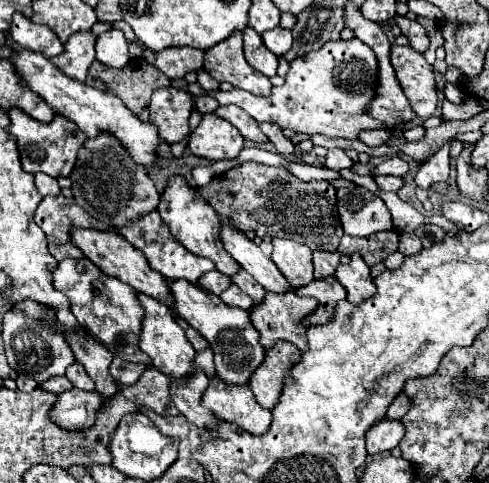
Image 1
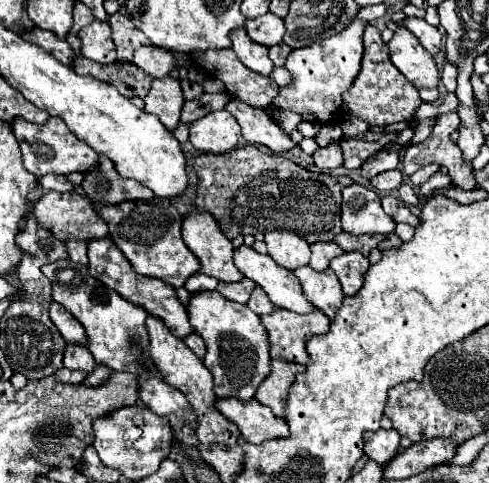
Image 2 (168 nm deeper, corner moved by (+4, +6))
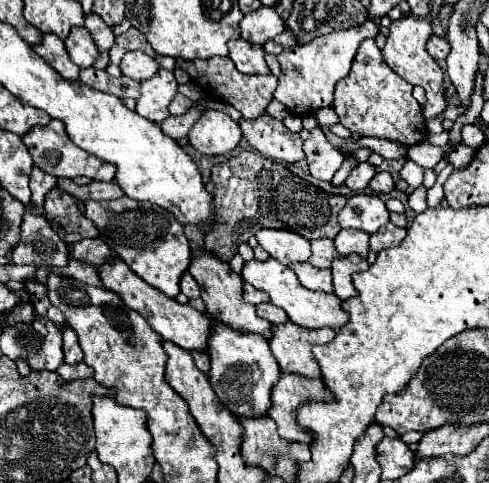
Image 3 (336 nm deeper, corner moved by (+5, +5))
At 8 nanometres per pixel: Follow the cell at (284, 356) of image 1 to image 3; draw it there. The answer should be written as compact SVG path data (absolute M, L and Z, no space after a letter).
M283 372L279 382L271 388L269 416L277 422L277 432L285 440L311 442L311 434L297 428L297 408L307 398L331 398L319 378L305 378L299 374Z

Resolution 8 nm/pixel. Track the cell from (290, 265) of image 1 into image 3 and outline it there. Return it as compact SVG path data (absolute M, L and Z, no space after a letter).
M259 230L259 234L255 236L259 246L265 248L271 254L271 258L279 260L285 266L307 262L311 256L309 242L303 236L293 234L289 230Z

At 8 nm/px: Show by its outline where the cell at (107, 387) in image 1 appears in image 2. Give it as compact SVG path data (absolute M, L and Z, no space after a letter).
M52 301L50 305L50 319L52 323L58 327L58 331L62 333L66 343L78 343L84 345L84 329L82 325L76 321L76 317L72 317L60 303Z

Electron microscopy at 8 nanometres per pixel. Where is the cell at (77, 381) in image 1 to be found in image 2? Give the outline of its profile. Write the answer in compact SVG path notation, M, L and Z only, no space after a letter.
M66 345L64 351L64 367L66 369L82 369L82 371L92 371L94 369L94 357L84 345Z

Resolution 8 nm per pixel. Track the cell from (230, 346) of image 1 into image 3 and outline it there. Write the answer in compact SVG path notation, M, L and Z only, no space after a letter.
M211 320L211 332L207 340L207 354L211 358L209 380L219 396L219 400L235 414L235 416L263 416L267 414L271 402L269 394L273 384L279 380L279 366L269 350L269 342L265 336L255 332L241 332L227 326L221 320Z

